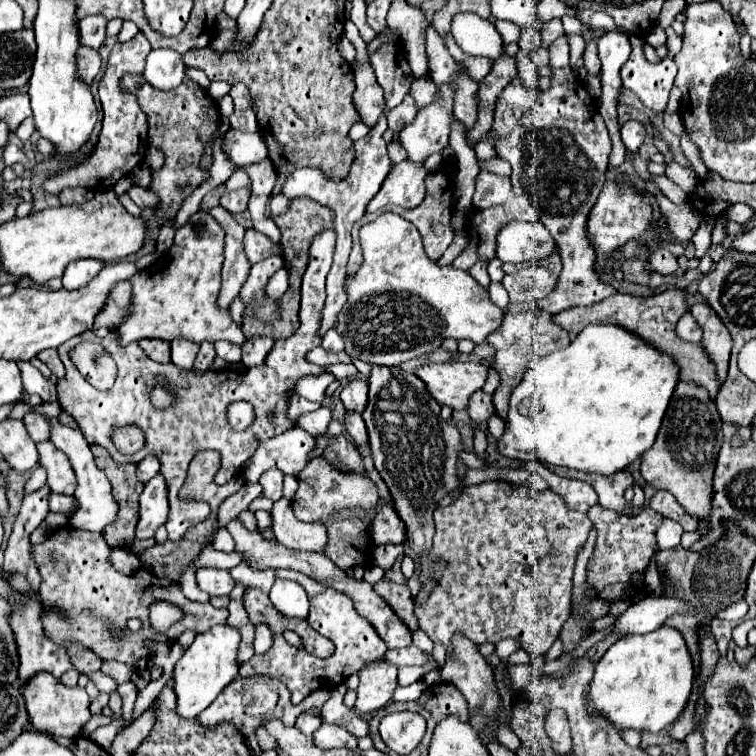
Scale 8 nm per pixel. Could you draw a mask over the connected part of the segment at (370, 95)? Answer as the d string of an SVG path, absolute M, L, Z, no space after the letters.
M346 21L346 29L344 29L344 37L354 45L356 49L356 59L354 59L354 83L356 89L352 93L352 103L360 115L360 121L368 127L372 127L372 123L376 123L376 119L380 117L380 111L384 107L384 99L382 99L382 91L380 85L376 83L376 75L372 71L370 59L368 59L368 51L366 51L366 43L362 41L356 25L352 21Z

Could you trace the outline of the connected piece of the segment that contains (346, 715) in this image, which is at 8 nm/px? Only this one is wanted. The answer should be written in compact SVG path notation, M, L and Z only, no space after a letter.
M344 683L340 687L332 689L332 697L322 707L322 719L326 723L336 723L340 727L346 727L356 737L370 735L370 729L368 729L366 721L360 719L356 713L352 713L352 709L348 709L346 705L342 705L344 693L346 693L346 685Z

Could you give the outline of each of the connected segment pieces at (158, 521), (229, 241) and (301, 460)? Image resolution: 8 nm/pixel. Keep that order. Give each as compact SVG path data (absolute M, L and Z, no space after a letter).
M158 473L150 483L144 485L140 495L140 521L136 527L138 539L154 537L156 529L168 519L168 491L164 477Z
M212 207L210 215L218 219L218 223L226 231L226 251L224 251L224 265L222 265L222 289L218 295L218 307L230 309L234 299L238 297L244 281L250 273L250 261L244 255L244 227L224 209L224 207Z
M294 427L292 431L286 431L282 435L276 435L272 439L266 439L256 449L254 457L251 457L244 465L244 481L258 481L258 477L268 469L280 469L288 475L300 473L306 465L306 455L314 447L314 439L300 431L300 427Z

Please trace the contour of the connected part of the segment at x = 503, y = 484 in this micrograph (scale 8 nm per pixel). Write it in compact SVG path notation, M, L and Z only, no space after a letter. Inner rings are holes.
M490 481L468 487L462 497L438 511L434 511L436 535L430 553L420 555L422 575L420 581L434 579L434 591L430 599L414 607L420 627L432 641L440 641L450 651L450 637L454 631L462 631L474 643L498 643L505 638L520 641L520 647L532 657L544 655L562 625L568 621L570 597L572 597L572 573L578 549L586 543L592 531L592 521L586 513L568 511L564 501L552 491L534 491L534 497L526 485L514 485L508 481ZM430 561L440 561L438 567L428 571Z

